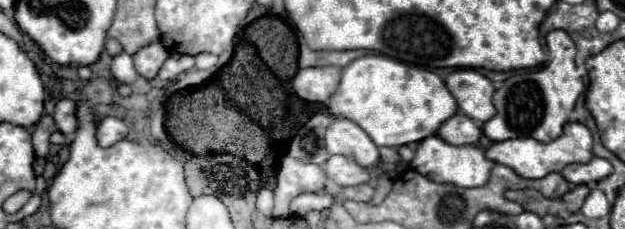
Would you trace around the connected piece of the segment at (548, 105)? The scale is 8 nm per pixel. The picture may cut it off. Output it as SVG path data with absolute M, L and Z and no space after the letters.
M552 30L546 36L546 44L550 50L550 60L544 66L512 74L494 92L496 116L490 118L482 128L484 136L492 142L532 136L534 140L546 144L562 134L562 126L574 110L574 104L584 90L584 82L574 64L576 48L570 36L564 30Z

